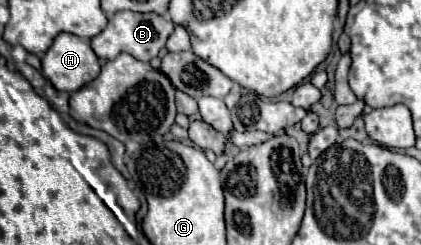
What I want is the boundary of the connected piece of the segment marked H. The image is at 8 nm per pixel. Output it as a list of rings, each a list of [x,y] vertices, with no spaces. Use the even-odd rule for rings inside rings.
[[[59,34],[43,54],[43,76],[61,92],[73,94],[99,76],[99,60],[89,40],[75,34]]]

